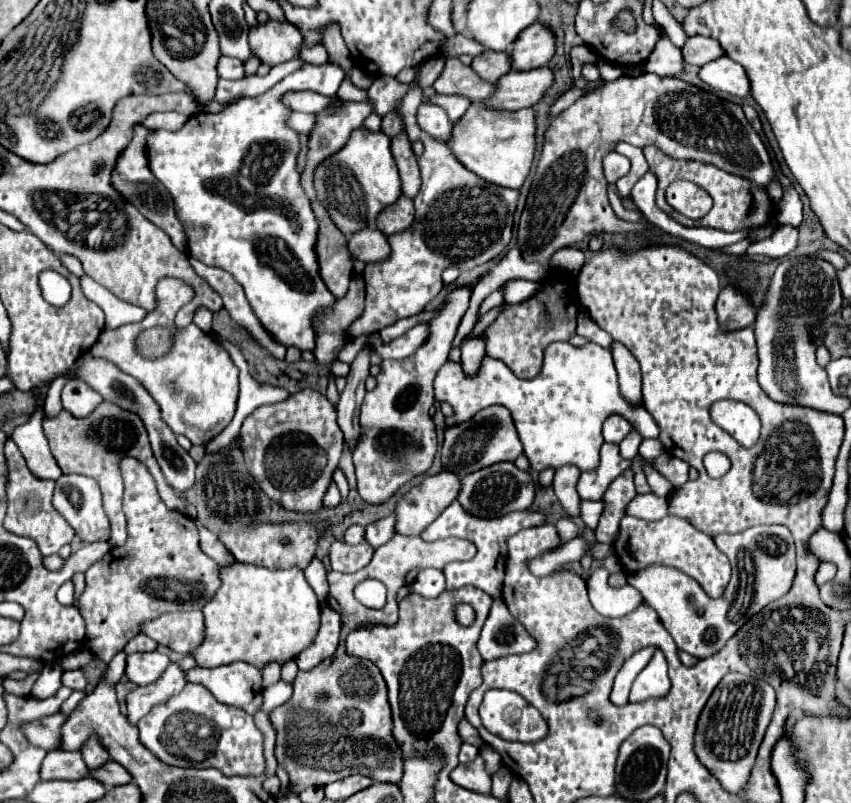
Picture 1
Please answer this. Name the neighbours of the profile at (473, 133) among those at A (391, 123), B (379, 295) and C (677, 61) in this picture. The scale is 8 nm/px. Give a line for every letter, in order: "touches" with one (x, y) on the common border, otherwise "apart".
A: apart
B: touches (475, 172)
C: apart

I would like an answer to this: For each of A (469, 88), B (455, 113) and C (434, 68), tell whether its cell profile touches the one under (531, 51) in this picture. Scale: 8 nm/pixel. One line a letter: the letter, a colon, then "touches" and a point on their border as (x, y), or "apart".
A: apart
B: apart
C: apart

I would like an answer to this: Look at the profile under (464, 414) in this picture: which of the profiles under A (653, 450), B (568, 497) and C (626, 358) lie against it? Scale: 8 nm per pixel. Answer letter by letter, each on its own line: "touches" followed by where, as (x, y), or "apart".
A: touches (649, 437)
B: touches (570, 464)
C: touches (618, 381)

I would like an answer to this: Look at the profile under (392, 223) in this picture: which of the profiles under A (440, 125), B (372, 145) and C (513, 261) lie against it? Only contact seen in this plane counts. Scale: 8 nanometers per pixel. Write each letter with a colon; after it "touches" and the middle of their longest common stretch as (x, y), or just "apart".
A: apart
B: touches (384, 209)
C: apart

